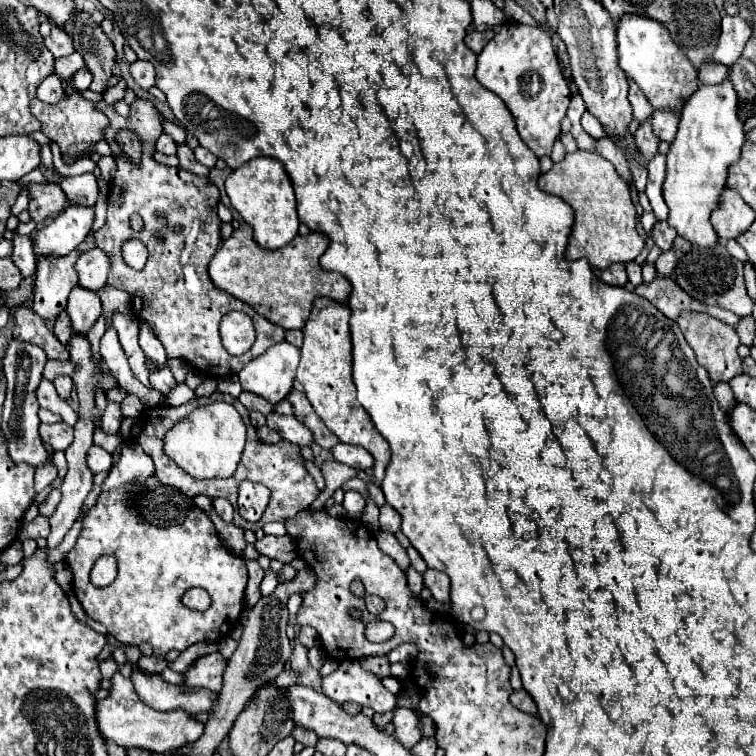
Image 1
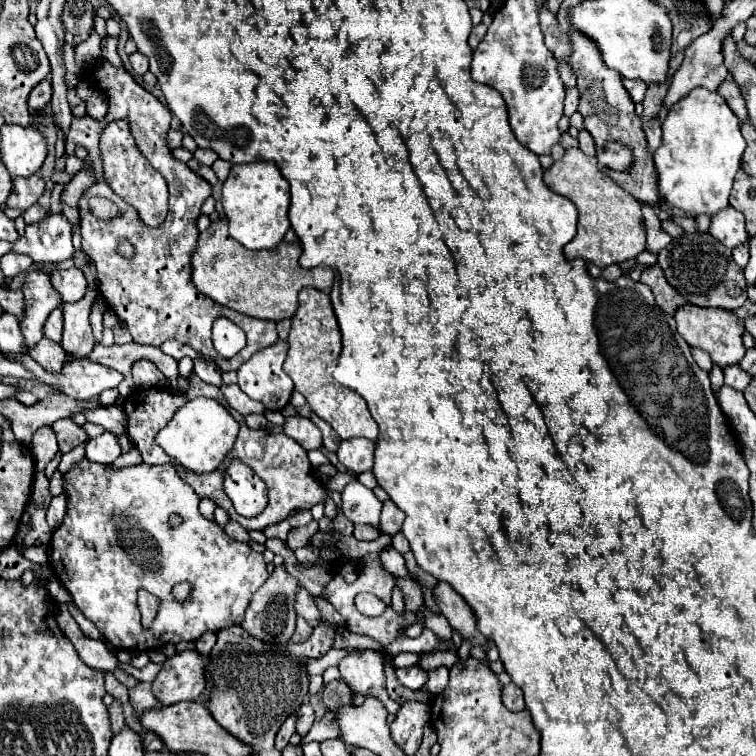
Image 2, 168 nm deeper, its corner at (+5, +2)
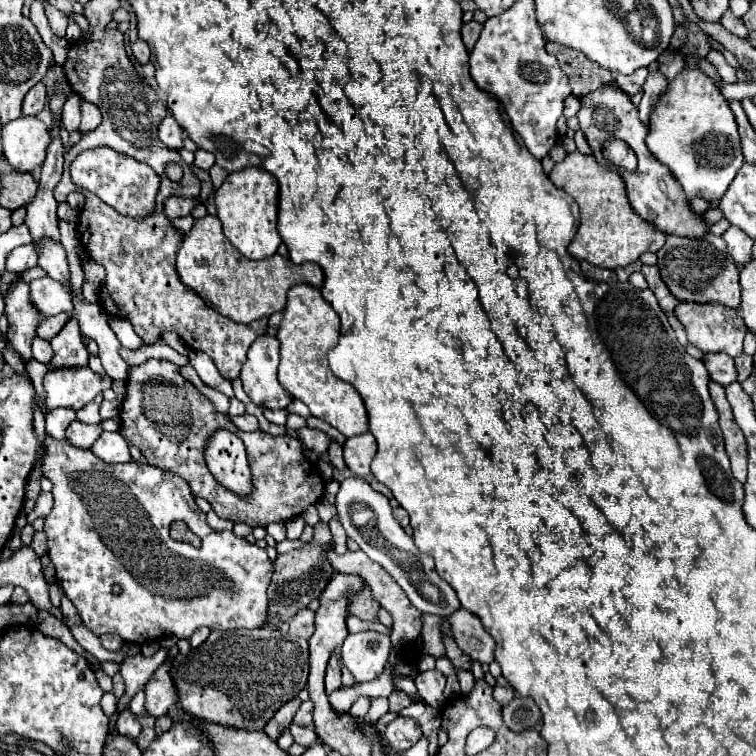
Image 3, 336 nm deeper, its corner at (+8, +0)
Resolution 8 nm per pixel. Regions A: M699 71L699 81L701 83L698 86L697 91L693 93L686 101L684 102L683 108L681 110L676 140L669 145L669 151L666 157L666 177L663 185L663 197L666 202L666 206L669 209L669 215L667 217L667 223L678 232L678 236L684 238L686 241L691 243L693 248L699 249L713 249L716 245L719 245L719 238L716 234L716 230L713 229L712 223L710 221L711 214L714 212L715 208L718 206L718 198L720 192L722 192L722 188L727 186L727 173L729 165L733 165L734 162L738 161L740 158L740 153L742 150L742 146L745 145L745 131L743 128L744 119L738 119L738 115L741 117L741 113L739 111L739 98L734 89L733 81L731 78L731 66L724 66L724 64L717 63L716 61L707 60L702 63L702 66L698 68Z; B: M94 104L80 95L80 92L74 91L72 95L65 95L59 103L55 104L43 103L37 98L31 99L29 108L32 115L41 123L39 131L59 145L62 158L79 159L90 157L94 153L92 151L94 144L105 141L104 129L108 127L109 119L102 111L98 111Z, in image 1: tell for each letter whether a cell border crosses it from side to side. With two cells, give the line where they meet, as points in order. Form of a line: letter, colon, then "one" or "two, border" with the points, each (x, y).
A: two, border (727, 66), (726, 74), (722, 80), (713, 84), (701, 84)
B: one

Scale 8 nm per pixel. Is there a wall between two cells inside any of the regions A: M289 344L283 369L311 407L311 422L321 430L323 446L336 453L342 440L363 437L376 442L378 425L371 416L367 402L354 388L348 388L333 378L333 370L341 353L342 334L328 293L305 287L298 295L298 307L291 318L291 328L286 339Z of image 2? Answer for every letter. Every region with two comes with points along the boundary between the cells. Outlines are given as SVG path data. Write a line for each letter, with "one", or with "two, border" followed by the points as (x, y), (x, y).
A: two, border (311, 412), (320, 416), (341, 440)

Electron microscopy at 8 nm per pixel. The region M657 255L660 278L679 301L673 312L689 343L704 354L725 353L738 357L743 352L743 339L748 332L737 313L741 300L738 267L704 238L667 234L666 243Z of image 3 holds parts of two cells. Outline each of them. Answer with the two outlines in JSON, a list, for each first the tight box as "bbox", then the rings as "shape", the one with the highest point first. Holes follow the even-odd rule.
[{"bbox":[657,234,740,309],"shape":[[[667,234],[666,243],[657,252],[660,278],[679,302],[719,303],[732,309],[740,306],[739,269],[704,238]]]},{"bbox":[673,302,748,358],"shape":[[[679,302],[673,312],[676,313],[676,319],[684,328],[689,343],[704,354],[725,353],[725,355],[735,358],[743,352],[743,339],[748,329],[739,317],[737,309],[719,305],[719,303]]]}]

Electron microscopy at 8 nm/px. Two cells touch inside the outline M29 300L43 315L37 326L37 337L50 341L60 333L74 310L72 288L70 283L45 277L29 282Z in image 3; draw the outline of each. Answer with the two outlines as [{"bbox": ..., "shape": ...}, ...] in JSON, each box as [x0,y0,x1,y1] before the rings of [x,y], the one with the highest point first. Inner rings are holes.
[{"bbox":[29,274,74,317],"shape":[[[48,274],[29,282],[29,300],[32,300],[33,306],[45,317],[60,313],[71,316],[74,310],[70,283],[53,280]]]},{"bbox":[37,313,69,342],"shape":[[[60,313],[51,317],[43,316],[42,321],[37,326],[37,337],[49,342],[56,334],[60,333],[68,319],[69,316],[66,313]]]}]

